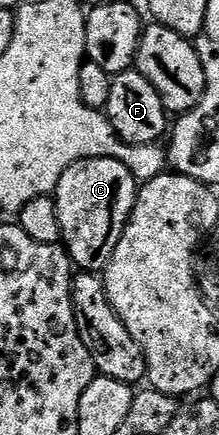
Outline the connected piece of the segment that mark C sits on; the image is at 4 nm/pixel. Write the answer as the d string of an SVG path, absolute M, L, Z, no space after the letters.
M86 158L72 164L64 176L60 176L52 197L58 209L61 241L71 263L79 271L105 271L114 249L120 243L121 234L134 211L136 197L134 171L126 165L125 161L117 158Z

